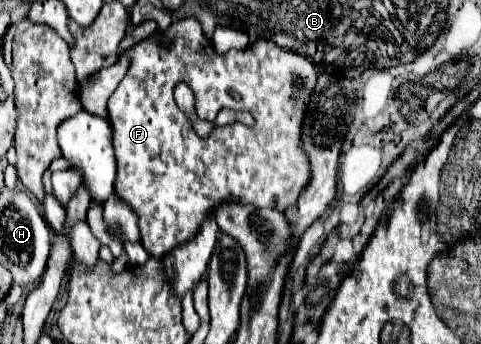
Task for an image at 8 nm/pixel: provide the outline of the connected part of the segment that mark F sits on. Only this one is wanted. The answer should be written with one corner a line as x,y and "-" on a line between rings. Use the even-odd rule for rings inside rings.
184,18
184,20
178,20
174,22
166,32
162,32
162,38
158,36
152,36
152,38
146,38
144,42
138,42
136,46
132,46
130,50
126,50
126,56
130,58
130,68
124,76
124,80
120,82
120,86
114,90
114,94
110,96
108,100
108,120
110,120
110,126
112,126
112,142
114,142
114,154
116,154
116,162
118,162
118,176
116,176
116,186
114,186
114,192
120,200
124,200
128,206
132,206
132,210
138,214
138,228
140,228
140,244
146,248
146,252
154,258
164,258
166,254
170,254
176,246
192,240
204,220
208,216
212,216
216,212
218,206
222,206
226,200
234,200
234,202
242,202
242,204
252,204
256,208
274,208
278,212
284,212
288,206
294,206
300,192
308,186
310,182
310,162
308,162
308,154
304,154
304,146
302,146
302,126
304,126
304,116
306,116
306,110
308,110
308,102
316,90
316,80
318,80
318,66
312,58
304,56
304,54
296,54
296,52
290,52
290,50
284,50
280,48
278,44
274,44
272,40
256,40
252,46
244,48
244,50
230,50
226,56
220,56
214,52
214,46
212,42
204,36
202,32
202,26
196,18
-
178,82
186,82
192,92
194,92
194,98
196,98
196,112
202,120
214,120
218,110
220,108
230,108
230,110
248,110
252,116
254,116
254,126
248,128
240,122
234,122
234,124
226,124
226,126
216,126
214,132
208,136
208,138
200,138
190,120
184,116
184,112
176,106
174,102
174,86

